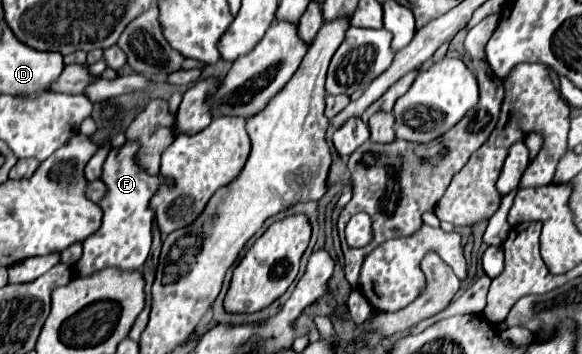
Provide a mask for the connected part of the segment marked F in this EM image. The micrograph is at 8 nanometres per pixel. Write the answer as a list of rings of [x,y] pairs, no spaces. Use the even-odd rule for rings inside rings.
[[[126,141],[122,147],[110,149],[100,179],[106,185],[106,195],[98,203],[104,217],[102,227],[84,241],[84,255],[76,263],[76,275],[92,275],[106,267],[120,267],[126,271],[136,271],[144,265],[150,243],[152,243],[152,221],[154,211],[150,207],[150,199],[162,185],[172,185],[172,179],[158,174],[149,175],[140,167],[135,155],[140,148],[137,141]]]

